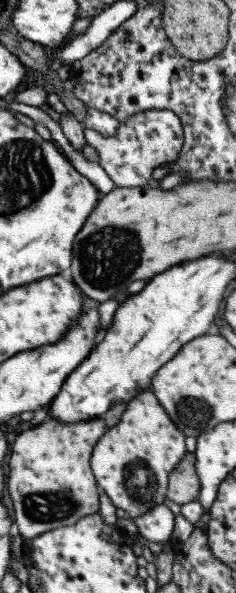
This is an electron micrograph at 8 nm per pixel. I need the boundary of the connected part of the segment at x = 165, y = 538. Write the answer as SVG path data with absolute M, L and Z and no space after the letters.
M156 504L143 515L134 517L134 524L141 535L148 542L167 544L171 542L173 530L173 515L166 504Z

